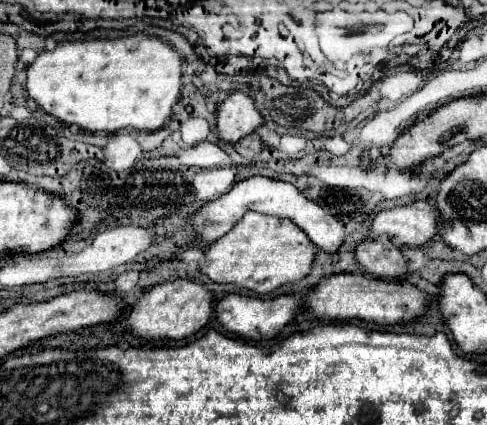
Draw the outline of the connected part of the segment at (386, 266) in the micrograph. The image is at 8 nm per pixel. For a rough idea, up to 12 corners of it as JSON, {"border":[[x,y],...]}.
{"border":[[368,236],[360,266],[374,278],[402,280],[408,260],[388,236]]}

